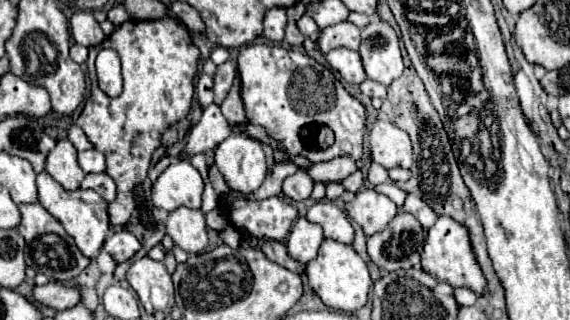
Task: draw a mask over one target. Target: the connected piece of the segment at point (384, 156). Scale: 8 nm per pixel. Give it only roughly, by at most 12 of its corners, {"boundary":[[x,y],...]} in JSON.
{"boundary":[[386,120],[370,132],[372,160],[388,170],[414,162],[408,134]]}

